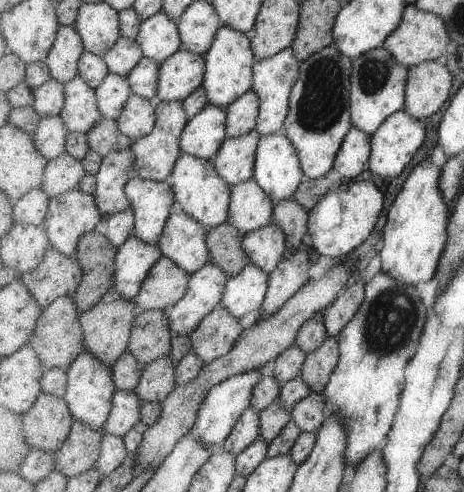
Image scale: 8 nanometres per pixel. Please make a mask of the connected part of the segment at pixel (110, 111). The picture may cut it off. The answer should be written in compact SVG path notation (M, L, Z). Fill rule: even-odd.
M110 72L104 83L97 89L98 105L103 117L117 121L124 113L126 102L132 94L134 90L128 76Z

